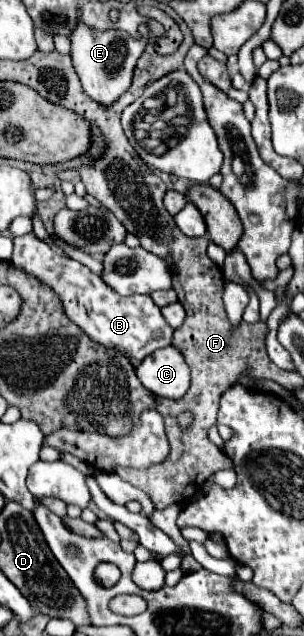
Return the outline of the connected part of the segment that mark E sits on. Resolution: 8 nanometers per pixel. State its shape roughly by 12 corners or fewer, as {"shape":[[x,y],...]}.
{"shape":[[79,19],[73,67],[85,93],[109,105],[129,89],[147,43]]}

